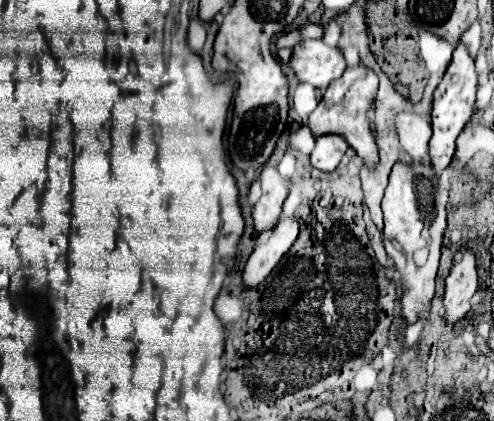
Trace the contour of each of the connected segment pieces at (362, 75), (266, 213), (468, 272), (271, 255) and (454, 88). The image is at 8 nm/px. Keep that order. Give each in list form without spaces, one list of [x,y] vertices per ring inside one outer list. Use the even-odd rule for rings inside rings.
[[[364,64],[350,66],[342,74],[342,78],[334,80],[326,88],[318,108],[308,118],[308,126],[316,136],[324,136],[324,134],[342,136],[356,150],[356,154],[362,158],[364,166],[368,166],[368,168],[376,168],[380,162],[378,146],[376,146],[376,130],[368,116],[368,112],[374,104],[374,98],[376,98],[376,90],[378,90],[378,76],[374,74],[374,70],[370,70]]]
[[[264,166],[260,172],[260,182],[262,182],[262,196],[254,204],[254,228],[258,234],[276,224],[282,210],[282,202],[286,200],[290,186],[290,182],[280,176],[276,166]]]
[[[462,250],[462,260],[452,266],[452,272],[446,278],[444,294],[444,320],[448,326],[454,326],[470,312],[470,298],[478,288],[476,260],[470,250]]]
[[[280,216],[278,224],[270,230],[268,238],[254,248],[244,268],[244,282],[252,288],[258,286],[290,250],[298,236],[300,224],[294,216]]]
[[[458,44],[454,50],[452,62],[434,92],[434,110],[432,110],[434,134],[430,140],[430,154],[432,154],[432,164],[436,168],[436,172],[442,172],[450,164],[450,160],[456,152],[458,136],[462,134],[462,130],[466,128],[466,124],[478,110],[476,108],[476,88],[478,88],[478,72],[474,68],[474,58],[470,56],[470,52],[464,44]]]

